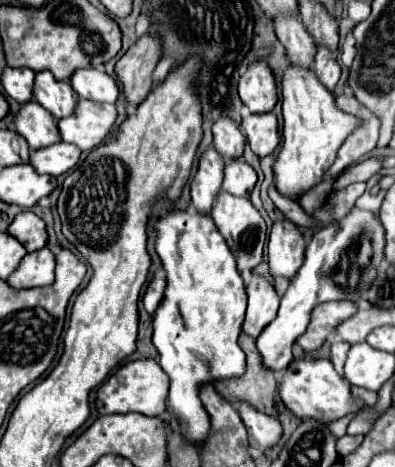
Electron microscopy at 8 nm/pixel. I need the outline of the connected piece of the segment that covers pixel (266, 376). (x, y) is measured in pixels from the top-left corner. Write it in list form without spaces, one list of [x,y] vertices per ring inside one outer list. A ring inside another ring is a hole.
[[[241,334],[239,344],[247,354],[247,372],[239,378],[227,378],[215,382],[215,390],[231,404],[247,402],[255,410],[277,418],[275,408],[275,372],[263,366],[263,358],[255,346],[255,340]]]

